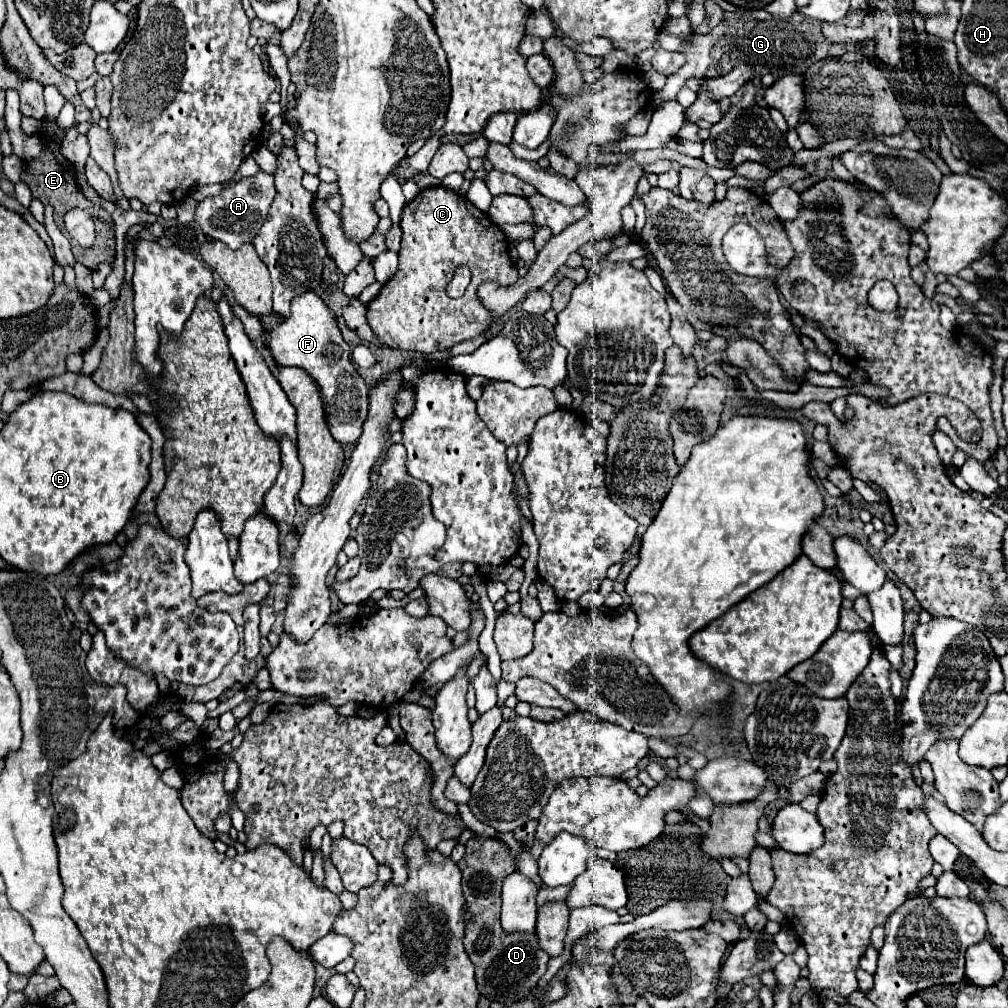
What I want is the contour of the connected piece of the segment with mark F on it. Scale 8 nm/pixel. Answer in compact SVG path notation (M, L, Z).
M312 291L294 297L292 313L284 323L270 329L270 353L278 365L304 369L318 385L324 399L326 423L332 437L342 443L356 443L362 435L362 421L368 413L368 387L350 361L350 347L342 339L334 313Z

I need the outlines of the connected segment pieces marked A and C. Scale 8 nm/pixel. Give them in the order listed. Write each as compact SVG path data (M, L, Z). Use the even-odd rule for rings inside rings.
M258 171L254 177L244 177L238 183L226 185L218 195L200 201L194 213L194 221L208 237L224 241L224 245L228 245L230 249L238 249L242 243L252 241L258 229L262 227L274 195L274 177L270 173Z
M446 187L420 191L402 211L402 243L398 271L368 303L368 325L394 349L434 353L460 341L474 339L490 327L490 313L478 301L476 289L482 281L494 279L500 285L514 285L518 271L508 255L506 235L486 213ZM458 265L468 265L472 281L460 299L446 295L446 285Z

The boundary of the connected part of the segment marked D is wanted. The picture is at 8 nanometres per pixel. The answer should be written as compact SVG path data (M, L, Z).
M474 835L466 843L466 853L458 863L462 871L462 889L466 897L466 935L464 947L476 967L478 991L504 1007L526 999L546 973L548 955L538 943L536 933L506 933L500 925L500 887L516 871L510 847L500 839Z

